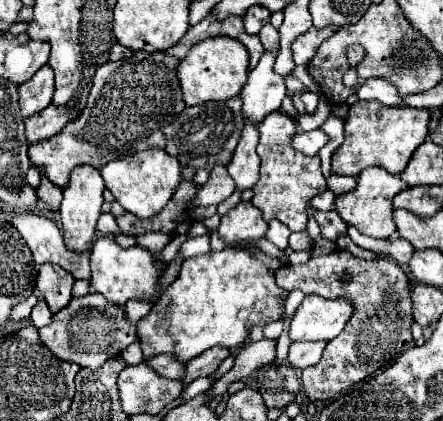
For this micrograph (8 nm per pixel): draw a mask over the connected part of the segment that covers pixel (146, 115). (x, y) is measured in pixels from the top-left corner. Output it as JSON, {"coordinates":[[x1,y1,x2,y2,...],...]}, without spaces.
{"coordinates":[[126,48,124,52,130,52,130,54,124,54,120,60,102,64,96,70,96,74,92,76,92,88,90,88,86,108,74,122,68,122,68,126,64,126,54,138,28,146,28,158,32,166,42,166,44,176,62,190,68,184,68,174,74,166,90,164,90,166,102,168,106,162,126,158,128,154,134,154,138,150,164,148,162,128,168,122,172,122,172,118,176,118,176,114,180,114,186,106,180,94,178,78,176,78,176,66,180,62,178,58,164,56,162,52,132,52]]}

